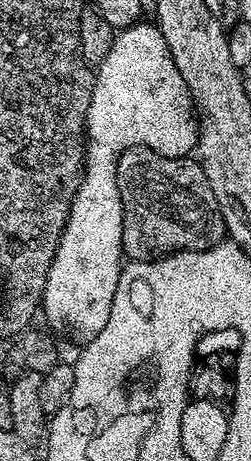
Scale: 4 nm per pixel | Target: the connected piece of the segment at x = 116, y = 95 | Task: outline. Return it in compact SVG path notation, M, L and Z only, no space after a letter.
M146 20L138 21L136 25L129 26L127 30L117 31L114 36L114 43L112 44L112 52L108 52L108 56L104 56L104 60L97 63L96 66L92 104L88 108L88 116L86 117L86 170L82 173L82 183L72 200L68 224L64 228L64 236L60 236L60 248L56 248L56 256L52 260L52 268L48 272L48 280L46 281L42 305L40 307L41 313L43 315L46 313L47 320L51 322L49 325L59 335L67 334L72 341L78 342L77 344L85 344L96 336L100 336L100 332L104 332L104 324L108 324L108 316L112 312L112 300L116 296L116 284L120 280L124 265L124 255L122 253L122 205L120 204L120 192L118 191L118 181L116 180L116 168L118 167L119 156L133 146L147 146L158 154L163 154L169 158L184 158L195 153L197 144L198 120L194 102L190 98L190 89L188 88L188 84L184 84L184 76L180 76L180 68L176 68L176 64L168 52L168 44L164 40L162 31L158 29L157 25L150 23L149 26Z

